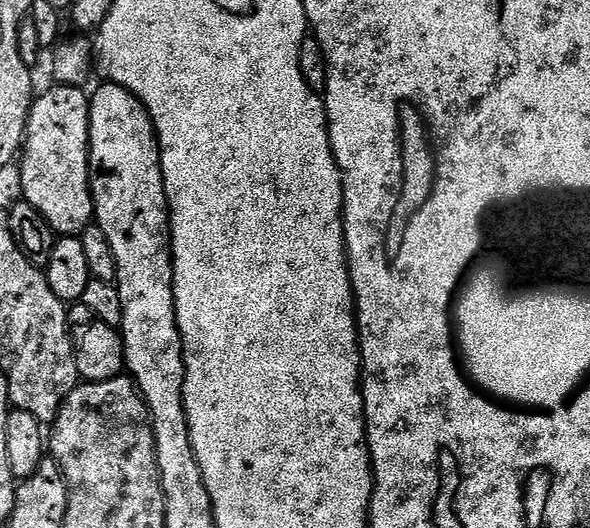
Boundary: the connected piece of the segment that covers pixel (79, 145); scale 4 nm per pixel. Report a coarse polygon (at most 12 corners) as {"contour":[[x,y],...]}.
{"contour":[[53,84],[33,100],[18,161],[57,235],[94,221],[92,102]]}

